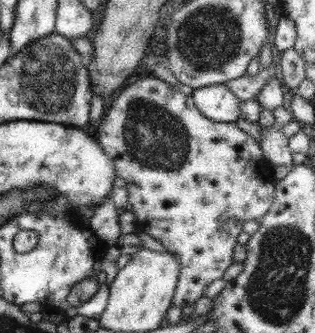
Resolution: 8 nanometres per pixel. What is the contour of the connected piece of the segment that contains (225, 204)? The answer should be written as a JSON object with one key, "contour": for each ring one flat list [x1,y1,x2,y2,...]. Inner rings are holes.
{"contour":[[148,75,116,93,96,129,97,143,112,159,115,176,126,184,126,209,136,217,135,228,158,240,177,258,179,273,171,306,181,309,185,304,194,304,203,296,205,287,233,263,231,256,238,246,236,237,242,232,242,224,266,214,272,206,275,180,270,170,268,174,256,174,266,172,266,168,256,168,261,148,252,137,233,122,208,120,193,105,192,97,184,96,177,87]]}

